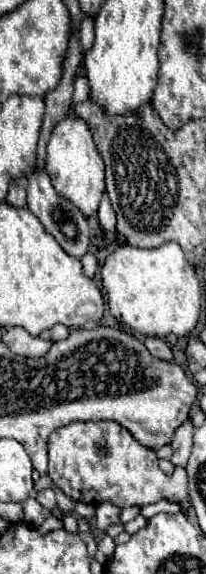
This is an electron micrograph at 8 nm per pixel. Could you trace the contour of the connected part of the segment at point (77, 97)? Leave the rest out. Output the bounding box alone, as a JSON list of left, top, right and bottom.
[73,77,89,103]

